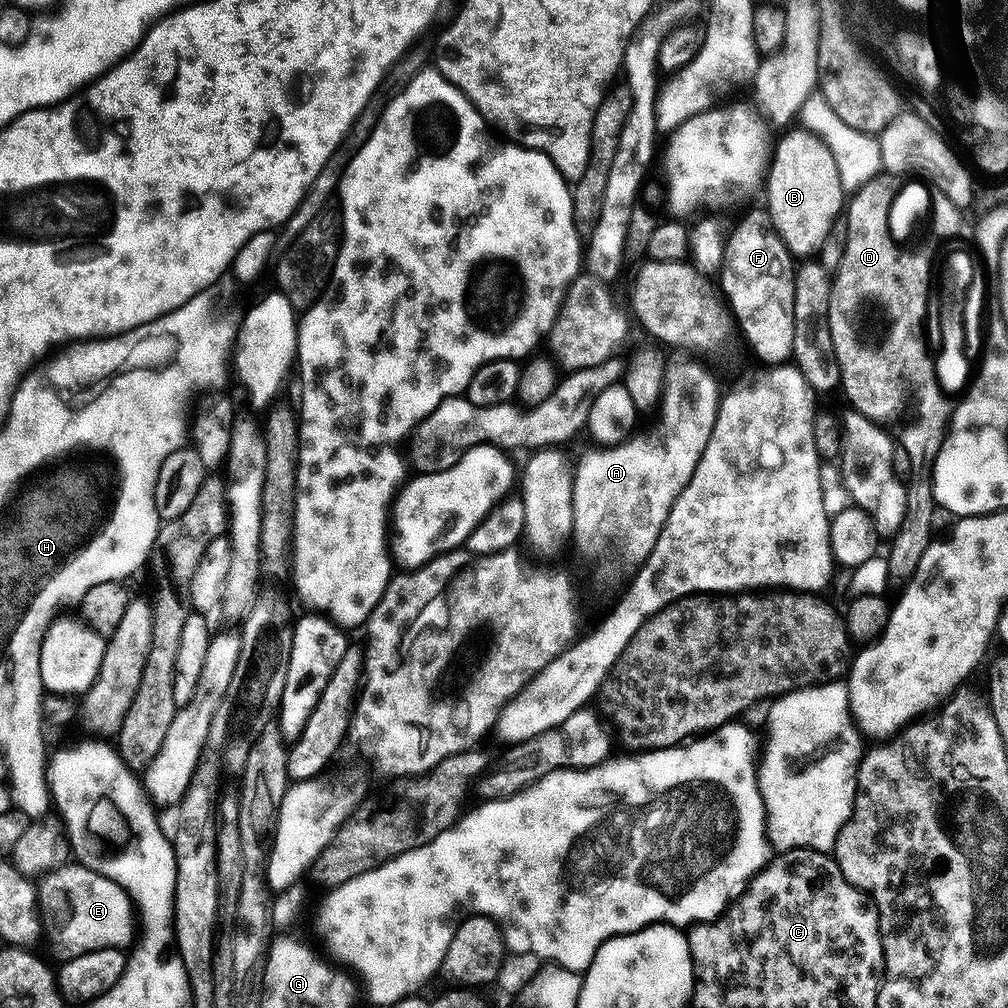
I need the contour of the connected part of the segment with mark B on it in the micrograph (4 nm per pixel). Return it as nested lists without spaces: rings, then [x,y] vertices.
[[[797,130],[788,132],[775,141],[770,153],[770,163],[766,169],[766,188],[768,184],[768,204],[766,211],[770,214],[776,235],[796,258],[812,258],[819,253],[822,242],[832,232],[832,227],[841,219],[846,208],[846,193],[838,178],[838,168],[834,166],[833,155],[811,132]]]

